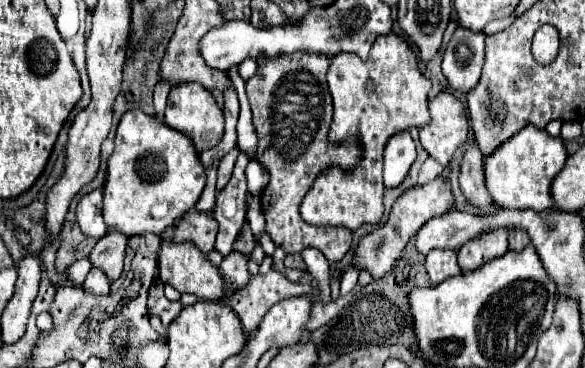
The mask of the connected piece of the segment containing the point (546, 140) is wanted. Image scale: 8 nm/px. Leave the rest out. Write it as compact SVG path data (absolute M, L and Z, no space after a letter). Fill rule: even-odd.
M522 128L516 136L512 136L512 140L504 142L500 148L484 158L486 188L492 200L502 208L532 208L536 212L550 210L554 206L550 186L554 176L564 168L566 158L568 152L560 136L554 138L540 128Z

